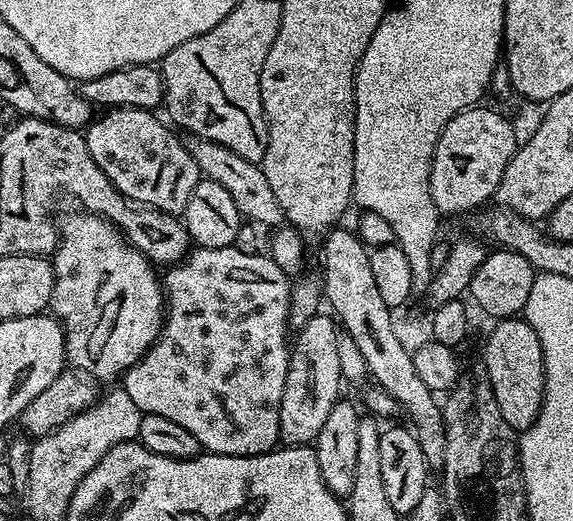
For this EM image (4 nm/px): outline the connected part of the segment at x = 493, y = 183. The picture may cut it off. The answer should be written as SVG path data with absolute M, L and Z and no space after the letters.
M485 105L468 107L442 129L430 169L428 192L441 216L464 215L491 200L518 148L516 131L504 115Z

